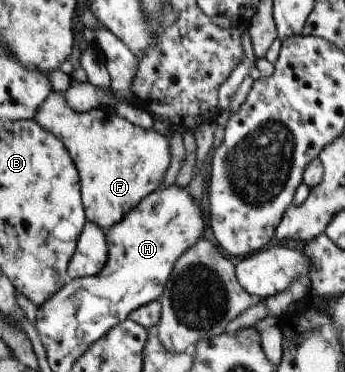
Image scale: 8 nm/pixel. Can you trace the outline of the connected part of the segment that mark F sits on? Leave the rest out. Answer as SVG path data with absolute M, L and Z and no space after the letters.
M52 90L36 108L32 120L42 130L56 135L64 145L77 172L86 221L103 231L158 189L164 172L168 170L170 155L164 134L126 121L109 105L76 113L68 107L61 91Z

